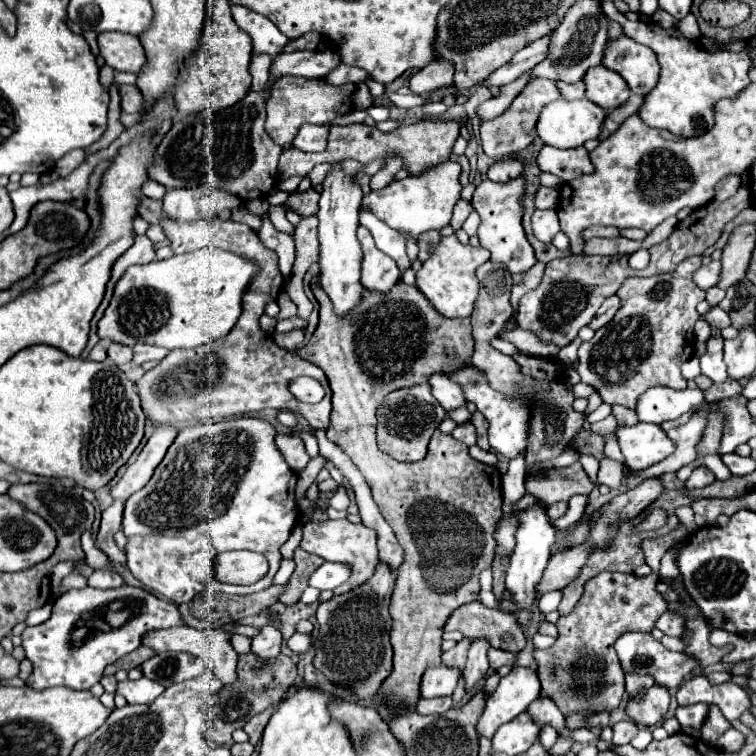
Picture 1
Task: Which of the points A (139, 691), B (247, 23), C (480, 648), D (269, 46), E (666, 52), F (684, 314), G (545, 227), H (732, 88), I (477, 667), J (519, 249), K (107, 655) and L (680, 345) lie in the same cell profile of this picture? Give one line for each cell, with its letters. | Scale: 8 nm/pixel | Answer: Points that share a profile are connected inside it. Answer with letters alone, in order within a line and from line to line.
A
B D
C I
E H
F L
G
J
K

